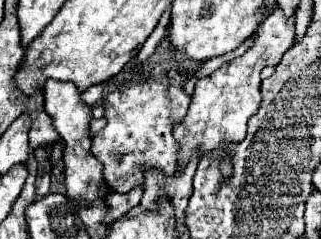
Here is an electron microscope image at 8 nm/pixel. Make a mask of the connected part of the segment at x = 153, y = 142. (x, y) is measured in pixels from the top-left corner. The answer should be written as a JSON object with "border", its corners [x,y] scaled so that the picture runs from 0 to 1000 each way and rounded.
{"border":[[[414,356],[346,381],[327,423],[327,531],[290,565],[283,632],[321,682],[321,749],[364,808],[402,808],[421,782],[452,791],[452,724],[495,707],[508,732],[539,741],[545,649],[558,607],[539,573],[539,531],[570,515],[595,397],[570,364],[502,356],[495,381],[452,356]]]}

